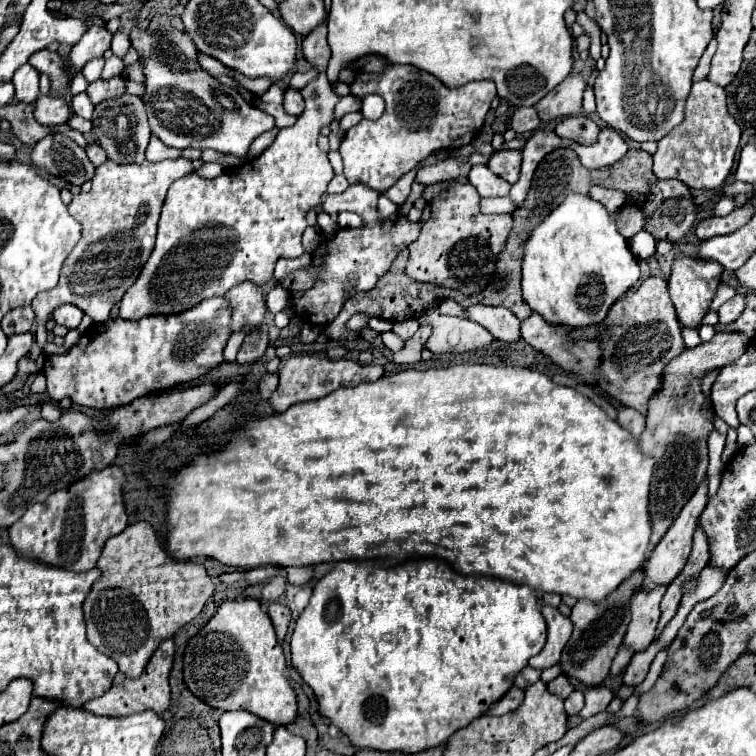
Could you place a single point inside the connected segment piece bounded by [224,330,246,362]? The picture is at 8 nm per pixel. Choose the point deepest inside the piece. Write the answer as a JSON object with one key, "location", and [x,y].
{"location":[236,339]}

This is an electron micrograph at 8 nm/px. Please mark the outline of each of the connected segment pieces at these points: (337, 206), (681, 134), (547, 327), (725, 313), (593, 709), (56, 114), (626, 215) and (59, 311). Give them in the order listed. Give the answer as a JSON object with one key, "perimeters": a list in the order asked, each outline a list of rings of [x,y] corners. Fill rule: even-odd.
{"perimeters":[[[[350,184],[340,194],[324,196],[322,208],[326,212],[350,210],[350,212],[362,214],[364,226],[358,230],[338,230],[334,238],[328,242],[328,252],[322,264],[316,266],[316,280],[312,288],[308,288],[302,294],[294,294],[292,298],[294,314],[300,320],[314,326],[330,324],[350,296],[354,296],[356,292],[374,288],[374,284],[390,268],[398,252],[418,238],[420,224],[410,224],[406,216],[392,216],[388,220],[380,220],[380,216],[376,214],[376,202],[378,202],[378,192],[368,188],[366,184]]],[[[708,80],[694,82],[684,106],[682,124],[658,142],[658,150],[654,154],[654,174],[658,178],[678,178],[690,188],[720,190],[732,172],[740,134],[740,126],[726,110],[724,88]]],[[[532,312],[532,316],[528,316],[528,318],[524,318],[524,322],[520,322],[520,334],[522,334],[522,338],[524,338],[530,346],[534,346],[534,348],[538,348],[542,354],[550,356],[552,362],[558,364],[558,366],[562,366],[564,370],[576,372],[576,374],[580,374],[588,384],[594,384],[596,378],[594,378],[594,372],[592,372],[592,370],[596,368],[596,364],[598,364],[598,360],[600,360],[600,346],[598,346],[596,340],[572,340],[572,332],[574,332],[574,328],[568,328],[568,326],[564,326],[564,324],[548,324],[548,322],[546,322],[540,314],[536,314],[536,312]]],[[[738,294],[732,300],[728,300],[726,304],[720,306],[718,310],[718,324],[730,324],[732,320],[736,320],[740,316],[740,312],[744,310],[744,296]]],[[[590,688],[586,694],[584,694],[584,708],[580,710],[580,718],[586,720],[586,718],[592,718],[596,716],[598,712],[604,712],[610,704],[610,700],[614,698],[614,694],[608,690],[608,688]]],[[[38,96],[34,116],[40,124],[52,126],[52,124],[64,124],[70,116],[70,108],[64,98],[58,96]]],[[[620,208],[616,214],[616,226],[618,226],[618,232],[628,240],[632,238],[636,232],[640,232],[644,228],[644,216],[640,212],[640,208],[632,210],[632,208]]],[[[62,304],[54,310],[52,316],[54,316],[56,324],[62,324],[66,328],[78,328],[78,324],[84,318],[84,312],[80,308],[76,308],[74,304]]]]}

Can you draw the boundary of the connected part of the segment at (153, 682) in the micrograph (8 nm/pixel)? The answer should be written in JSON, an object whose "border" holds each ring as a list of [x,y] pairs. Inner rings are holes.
{"border":[[[166,638],[160,642],[160,646],[156,648],[156,652],[152,654],[144,674],[136,680],[130,680],[126,678],[120,686],[112,686],[104,696],[100,698],[94,698],[94,700],[88,700],[84,704],[84,708],[92,714],[98,714],[98,716],[130,716],[130,714],[136,714],[136,712],[142,712],[142,710],[154,710],[158,714],[162,714],[168,704],[170,704],[170,686],[168,686],[168,674],[172,670],[172,660],[174,660],[174,640],[172,638]]]}

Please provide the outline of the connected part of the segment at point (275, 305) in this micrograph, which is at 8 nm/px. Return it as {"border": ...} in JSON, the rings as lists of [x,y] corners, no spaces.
{"border":[[[274,284],[270,288],[270,292],[266,294],[266,306],[268,306],[268,310],[272,314],[284,310],[286,304],[288,304],[288,300],[290,300],[290,292],[284,286],[280,286],[280,284]]]}

